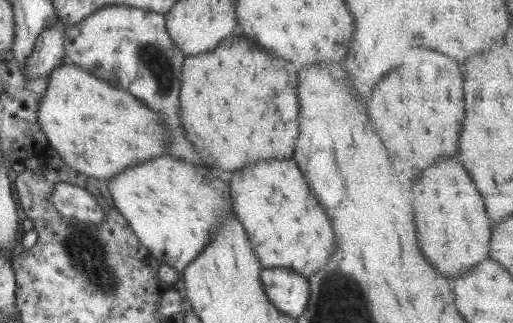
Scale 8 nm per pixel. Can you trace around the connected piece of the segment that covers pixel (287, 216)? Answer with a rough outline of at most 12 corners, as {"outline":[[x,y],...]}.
{"outline":[[291,160],[229,178],[262,268],[307,278],[331,222]]}

